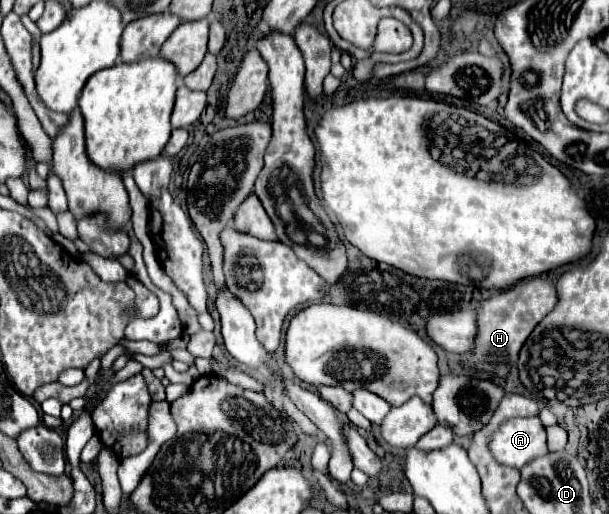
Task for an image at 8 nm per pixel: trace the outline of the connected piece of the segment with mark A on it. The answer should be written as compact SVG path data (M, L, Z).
M538 416L508 418L490 434L488 448L496 462L522 470L522 466L548 454L546 430Z

